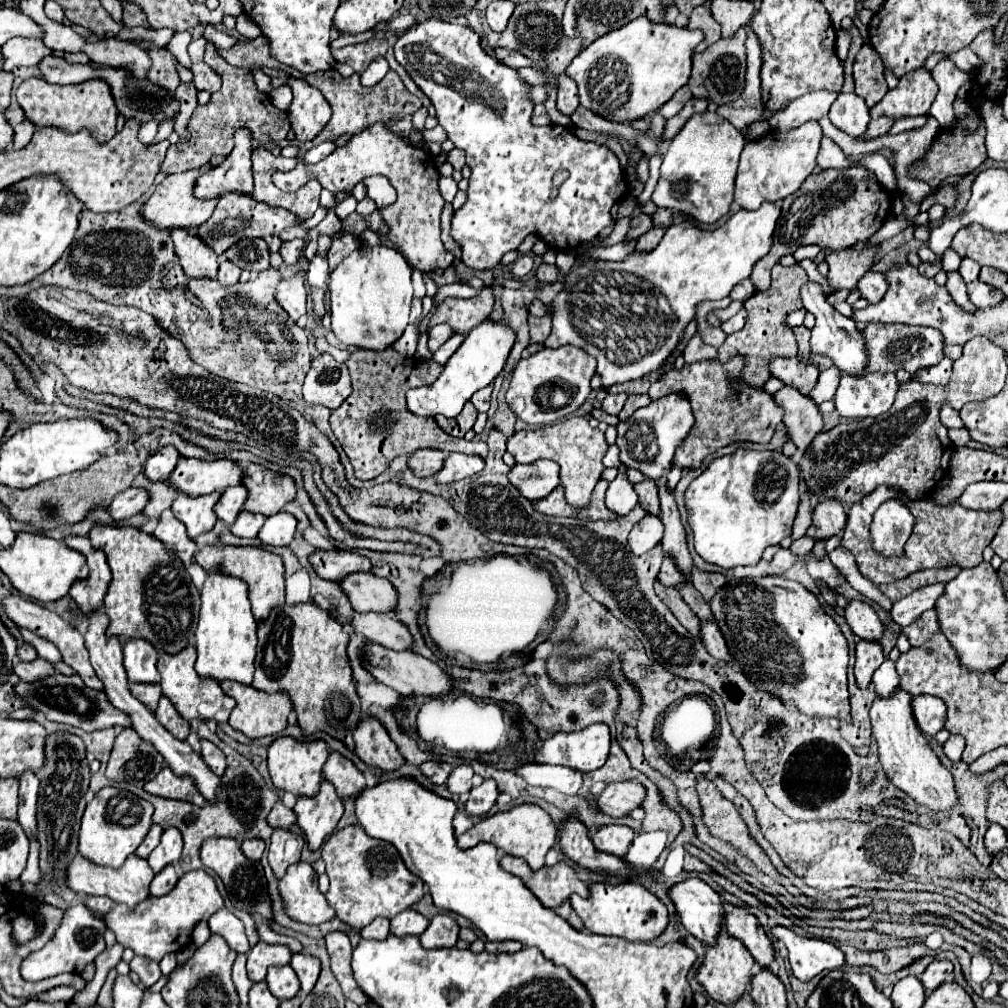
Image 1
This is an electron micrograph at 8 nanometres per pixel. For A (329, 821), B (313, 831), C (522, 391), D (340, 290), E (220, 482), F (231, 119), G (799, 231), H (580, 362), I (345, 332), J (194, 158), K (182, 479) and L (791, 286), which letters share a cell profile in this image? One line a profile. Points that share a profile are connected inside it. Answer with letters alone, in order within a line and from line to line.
A B
C H
D I
E K
F J
G
L

